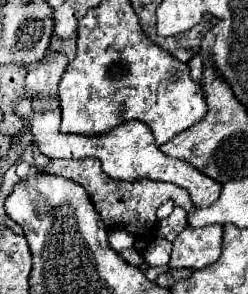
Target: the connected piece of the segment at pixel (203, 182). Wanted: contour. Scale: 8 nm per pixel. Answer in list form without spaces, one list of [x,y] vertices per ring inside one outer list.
[[[32,109],[26,111],[26,117],[30,117],[30,129],[34,135],[34,141],[38,143],[40,151],[50,159],[84,159],[84,157],[96,157],[106,167],[106,175],[120,181],[134,181],[134,179],[154,179],[154,181],[168,181],[174,185],[184,187],[196,207],[208,207],[220,197],[222,185],[194,169],[190,163],[184,163],[180,159],[166,157],[160,147],[154,143],[152,131],[140,123],[140,121],[124,121],[122,125],[116,125],[116,129],[110,129],[108,133],[100,133],[100,137],[82,137],[82,135],[64,135],[58,131],[60,127],[60,111],[44,111],[40,115],[34,115]]]

